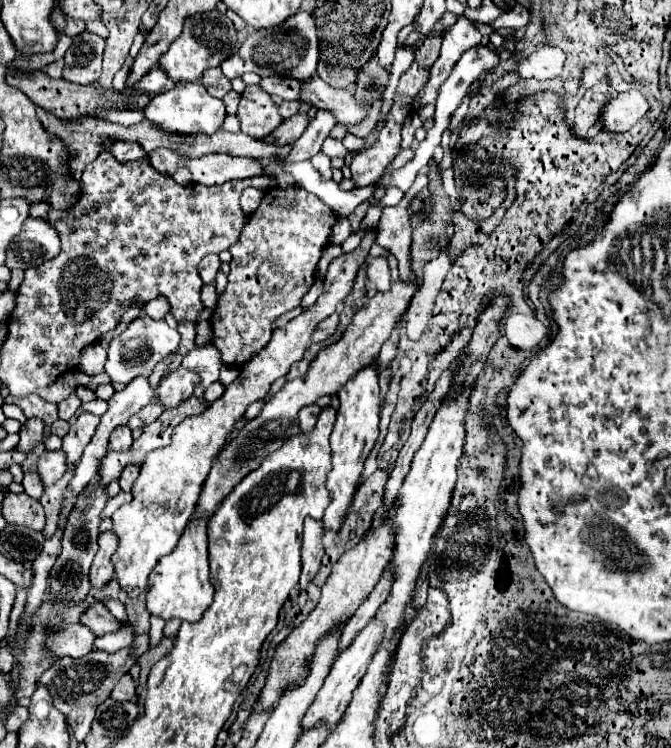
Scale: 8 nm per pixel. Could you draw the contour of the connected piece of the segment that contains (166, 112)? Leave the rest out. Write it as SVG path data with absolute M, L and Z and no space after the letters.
M201 82L195 84L179 84L163 94L157 94L143 110L145 118L157 124L161 130L171 134L197 134L197 132L217 132L225 120L225 104L219 98L209 96Z

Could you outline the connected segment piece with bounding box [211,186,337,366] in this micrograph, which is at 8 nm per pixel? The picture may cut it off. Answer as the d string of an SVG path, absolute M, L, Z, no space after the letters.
M273 186L265 192L261 206L251 214L249 222L241 230L239 240L229 248L233 256L229 282L225 290L219 294L217 306L211 316L211 322L213 322L211 344L221 352L221 358L227 366L243 366L257 352L261 352L271 340L273 322L277 320L277 316L301 304L301 298L309 292L315 280L317 262L321 258L323 248L329 242L331 226L335 222L337 222L337 216L333 214L333 210L327 204L323 204L315 194L309 194L299 186L289 186L289 188Z

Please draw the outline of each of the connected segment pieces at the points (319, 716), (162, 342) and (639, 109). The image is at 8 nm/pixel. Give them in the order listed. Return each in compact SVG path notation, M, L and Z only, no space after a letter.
M371 620L371 624L355 638L355 642L351 644L351 648L347 648L343 654L339 654L339 658L333 664L329 676L325 678L325 684L319 690L315 702L311 704L311 708L307 710L307 714L303 716L301 732L311 730L317 722L323 722L327 728L333 728L341 720L341 716L343 716L343 712L345 712L345 708L347 708L347 704L351 700L353 690L357 688L359 680L363 678L363 672L367 670L367 664L371 662L371 656L375 654L375 648L379 646L379 636L383 636L383 628L379 628L379 624L375 624L375 620Z
M139 316L127 326L123 334L111 340L105 372L109 374L111 382L129 384L135 376L149 376L155 364L163 360L167 354L175 352L177 346L179 346L179 332L169 328L165 320L153 320L149 316Z
M619 92L599 110L599 122L607 132L627 132L649 110L647 100L635 92Z

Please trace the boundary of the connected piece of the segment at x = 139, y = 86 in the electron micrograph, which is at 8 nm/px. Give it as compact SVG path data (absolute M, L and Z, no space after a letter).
M153 66L139 82L131 86L131 90L141 90L141 92L159 92L167 84L167 76L163 76L163 70L159 66Z

